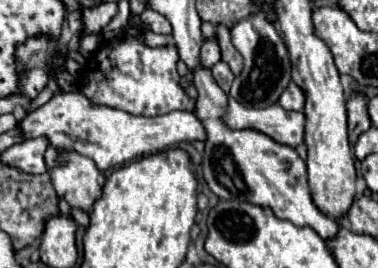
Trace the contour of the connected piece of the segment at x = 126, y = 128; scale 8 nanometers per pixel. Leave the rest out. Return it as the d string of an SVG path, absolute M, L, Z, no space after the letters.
M78 91L56 93L44 107L26 115L20 129L26 139L46 135L50 145L56 149L76 149L86 157L92 157L100 171L130 161L138 155L170 149L178 143L206 141L206 129L194 113L172 111L158 117L136 117L120 109L92 105Z

